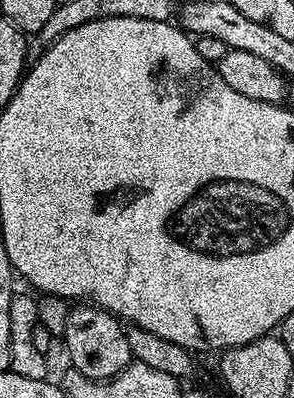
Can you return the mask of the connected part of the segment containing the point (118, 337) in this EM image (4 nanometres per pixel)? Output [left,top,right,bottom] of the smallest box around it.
[61,304,133,382]

